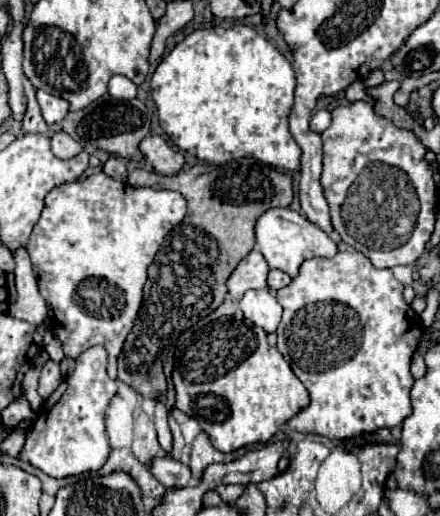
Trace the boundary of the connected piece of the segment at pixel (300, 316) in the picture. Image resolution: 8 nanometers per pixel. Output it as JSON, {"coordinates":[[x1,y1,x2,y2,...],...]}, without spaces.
{"coordinates":[[356,249,338,251,334,257,314,257,314,259,308,259,302,263,300,275,296,279,292,279,290,285,276,291,276,299,284,307,282,321,276,329,276,333,278,333,276,347,282,353,282,357,286,359,286,363,290,365,290,369,294,371,294,375,304,383,304,387,310,393,310,405,302,413,298,413,296,417,290,419,290,429,304,433,304,435,322,435,322,437,328,437,330,441,346,441,346,439,354,439,354,437,360,437,366,433,374,433,378,429,394,429,408,415,412,415,410,389,414,385,414,377,410,373,410,361,412,361,412,355,420,343,424,327,422,327,422,321,416,315,416,311,402,299,402,283,392,275,390,269,376,269,370,263,370,259]]}

